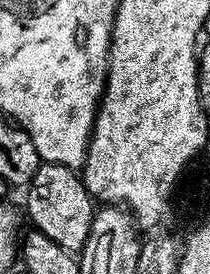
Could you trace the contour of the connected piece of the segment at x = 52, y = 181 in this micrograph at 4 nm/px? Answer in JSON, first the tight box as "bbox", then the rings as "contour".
{"bbox":[25,163,97,254],"contour":[[[40,163],[33,178],[25,185],[27,192],[27,216],[32,220],[34,231],[53,238],[57,246],[72,254],[82,253],[89,238],[91,223],[97,211],[96,201],[83,185],[82,175],[76,169],[60,164]]]}

